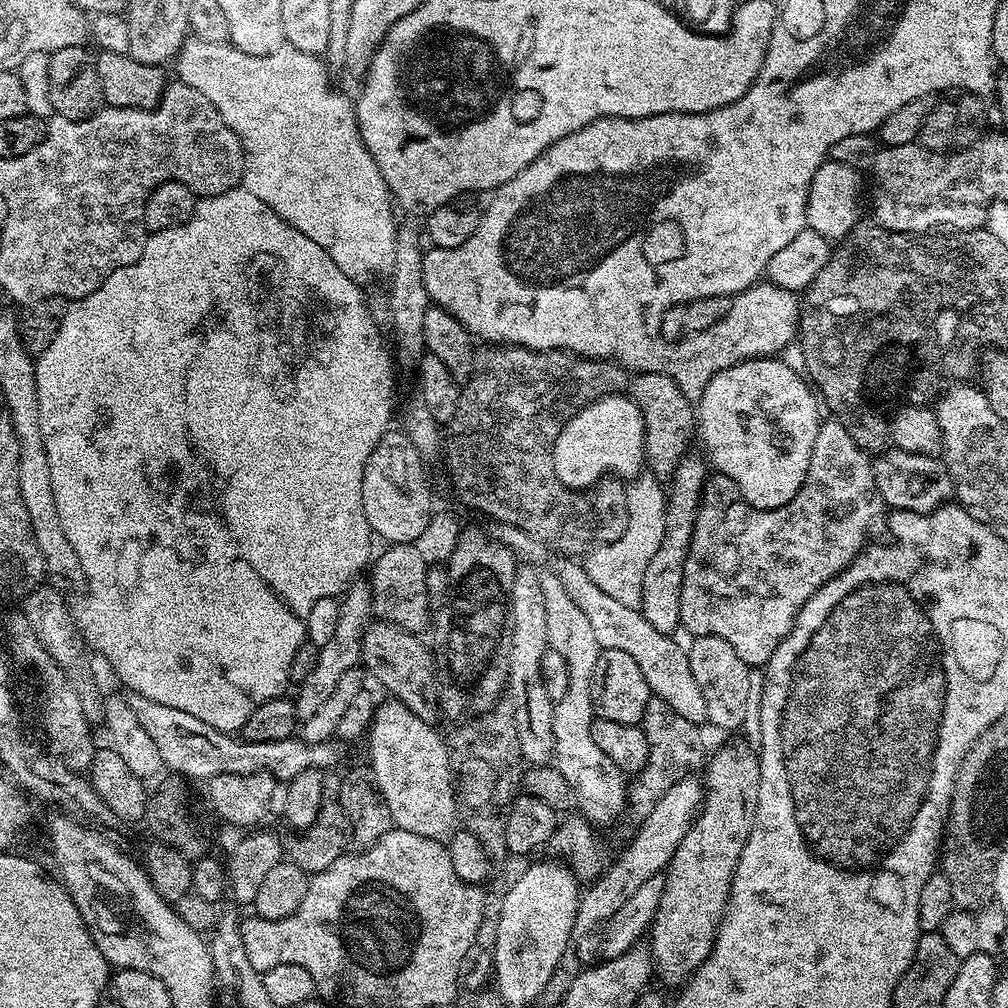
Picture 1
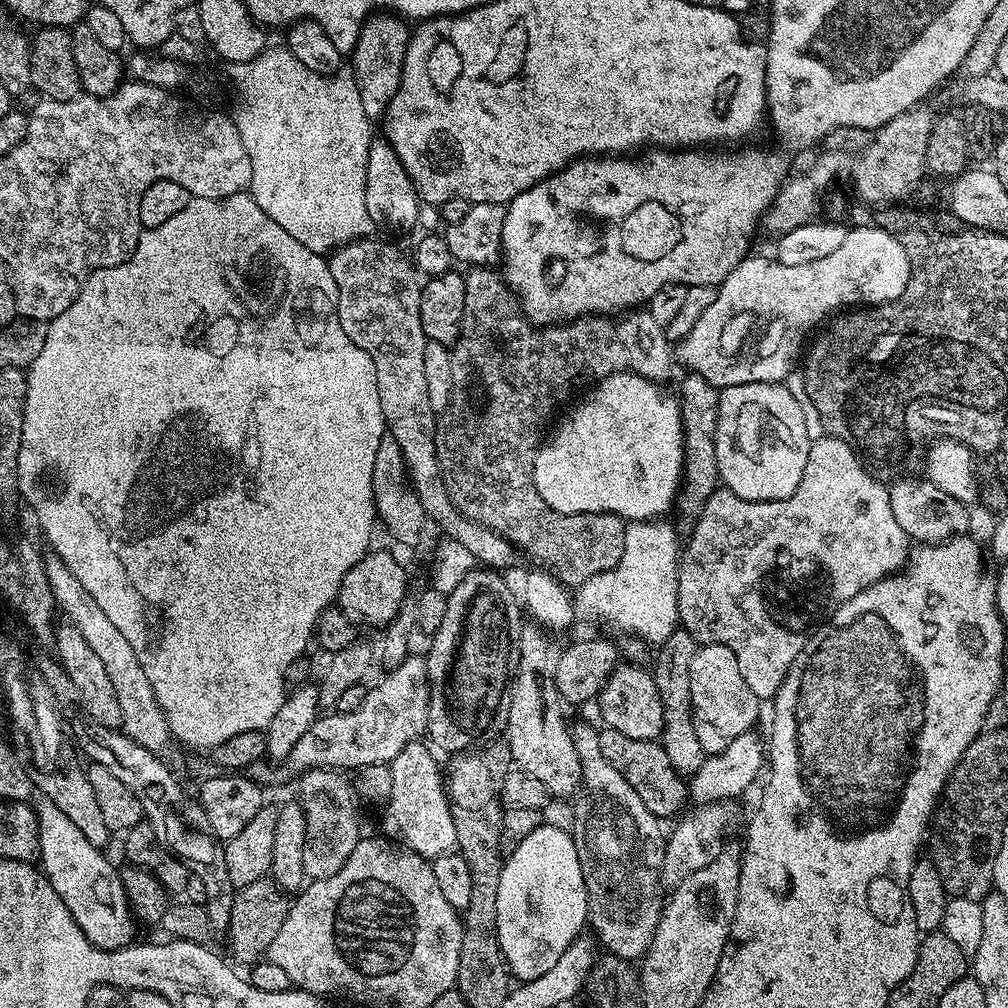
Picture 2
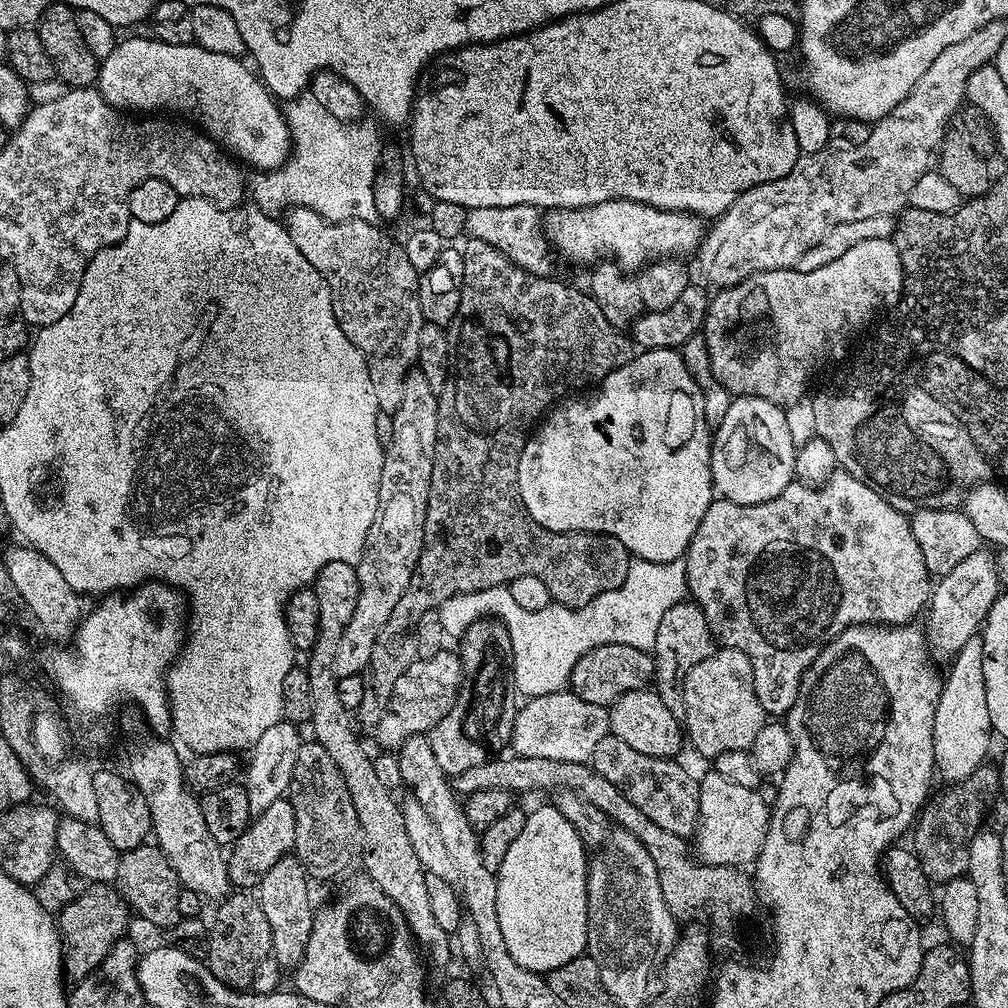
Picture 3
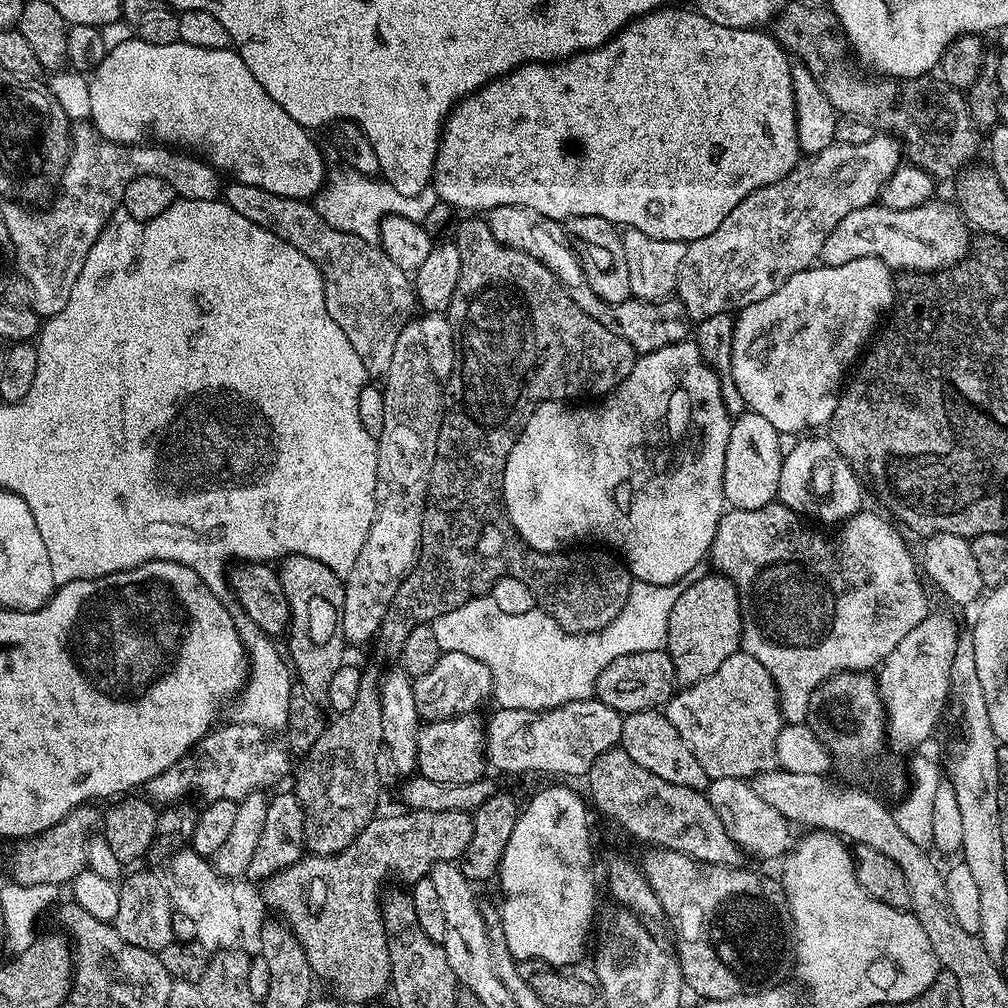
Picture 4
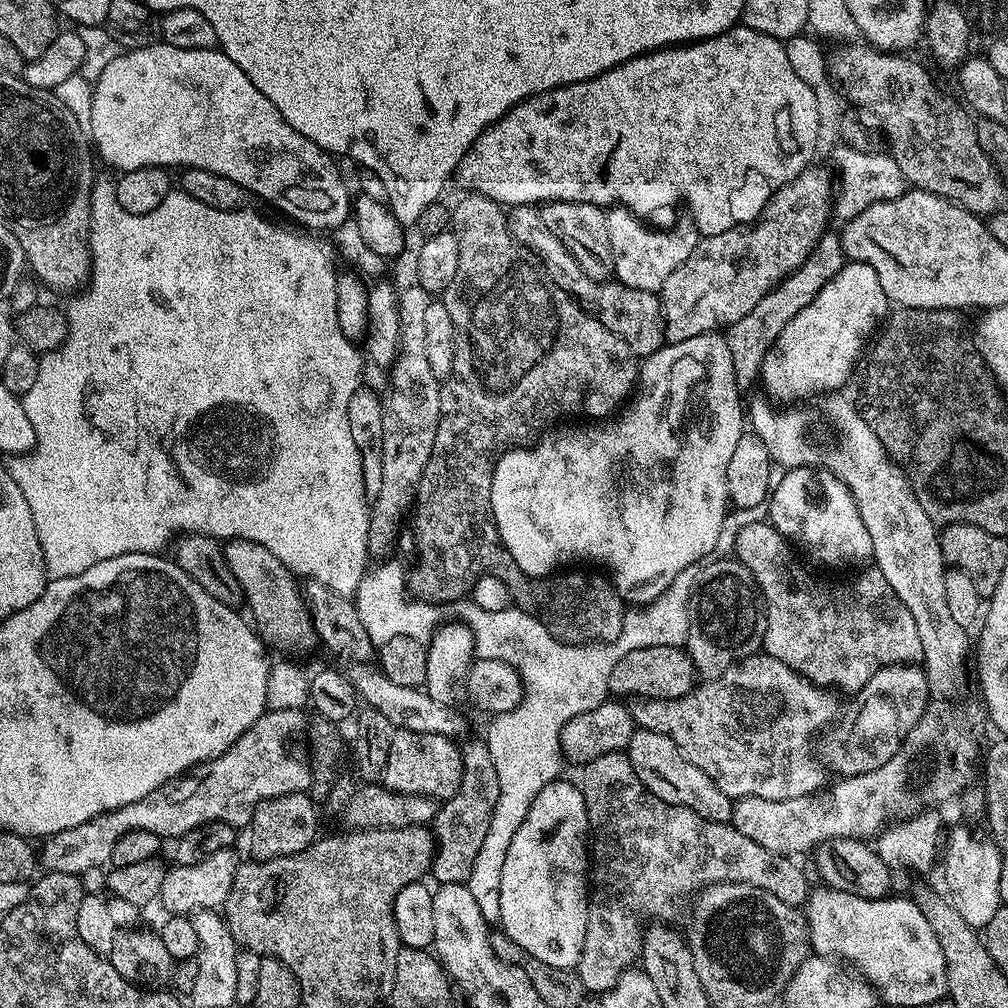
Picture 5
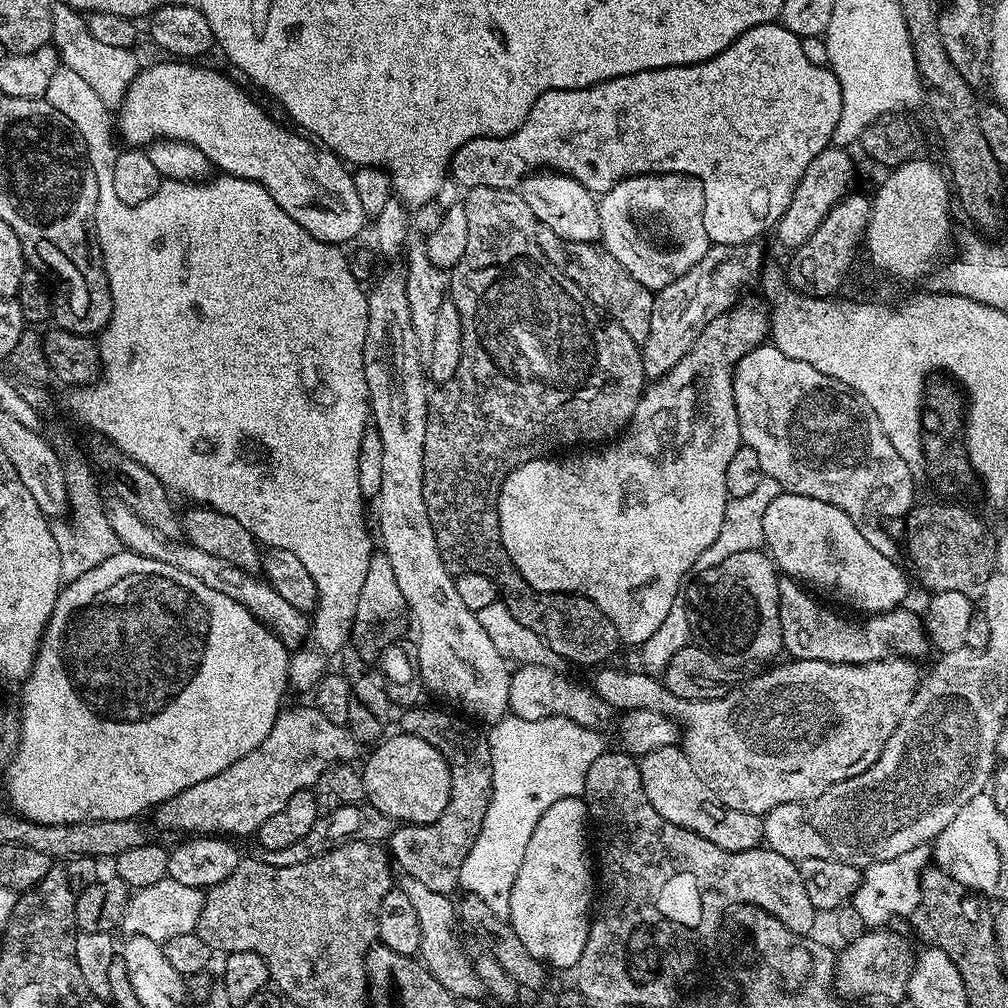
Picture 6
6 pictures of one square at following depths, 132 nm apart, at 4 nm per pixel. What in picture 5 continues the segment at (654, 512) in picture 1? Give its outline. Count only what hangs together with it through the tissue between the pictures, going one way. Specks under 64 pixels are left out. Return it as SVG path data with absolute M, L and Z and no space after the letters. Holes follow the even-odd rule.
M388 562L377 563L380 564L377 568L372 566L365 571L354 597L358 618L366 630L369 640L376 646L390 642L390 638L395 636L418 638L425 642L431 640L432 633L438 627L437 605L413 598L405 585L403 588L402 585L396 584L395 566L384 563ZM695 567L682 570L672 585L642 610L632 610L625 615L622 634L615 642L593 642L590 644L565 644L552 635L549 628L515 606L506 610L482 610L477 604L464 602L459 605L459 619L472 631L476 639L476 656L482 660L501 660L513 664L524 679L524 697L514 710L497 712L491 717L486 743L490 758L494 758L494 770L498 770L500 803L494 806L494 818L490 818L490 830L478 858L466 881L482 918L489 922L500 918L500 887L502 886L502 862L506 862L506 850L510 850L510 838L518 834L530 802L551 780L561 775L560 763L566 756L560 746L560 734L564 725L580 714L586 714L609 699L610 674L614 666L630 650L642 650L640 644L650 646L687 645L684 633L684 596L692 596L698 583Z

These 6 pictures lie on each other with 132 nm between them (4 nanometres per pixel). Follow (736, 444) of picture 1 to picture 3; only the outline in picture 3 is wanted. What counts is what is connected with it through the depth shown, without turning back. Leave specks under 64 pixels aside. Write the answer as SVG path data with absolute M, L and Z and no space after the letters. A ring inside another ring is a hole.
M757 396L735 397L730 402L726 418L715 425L712 436L712 486L715 495L725 500L732 496L730 502L736 502L736 484L732 484L732 480L752 480L752 484L756 484L756 472L764 472L764 476L760 476L760 484L768 480L768 484L780 484L780 488L786 490L786 486L793 483L796 474L797 451L798 446L790 436L787 426L787 414L781 405ZM752 448L768 448L764 456L768 456L768 460L776 460L776 464L756 464L756 452L752 452Z

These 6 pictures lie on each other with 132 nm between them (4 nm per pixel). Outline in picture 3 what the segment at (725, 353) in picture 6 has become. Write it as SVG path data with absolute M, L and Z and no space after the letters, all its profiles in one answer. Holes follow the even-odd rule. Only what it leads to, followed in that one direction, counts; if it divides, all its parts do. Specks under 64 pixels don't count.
M658 348L658 386L638 386L638 390L608 390L604 396L602 389L597 387L592 401L572 400L576 398L564 398L559 401L543 417L535 434L529 435L518 462L518 474L516 485L520 502L528 512L528 517L538 526L542 526L551 532L602 532L606 536L613 536L622 541L628 552L637 559L658 562L666 562L681 559L686 553L689 543L693 540L694 533L705 517L706 510L714 499L712 486L712 428L705 420L705 403L702 399L703 392L699 390L694 378L690 378L690 370L686 370L686 362L680 357L675 348ZM620 396L622 400L614 402L610 398ZM544 424L544 425L543 425ZM537 435L537 436L536 436Z

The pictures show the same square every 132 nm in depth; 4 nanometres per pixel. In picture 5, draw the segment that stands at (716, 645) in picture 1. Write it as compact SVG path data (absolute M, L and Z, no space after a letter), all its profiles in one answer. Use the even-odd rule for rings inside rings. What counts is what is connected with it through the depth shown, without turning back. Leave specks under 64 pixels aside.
M757 654L737 660L718 678L697 683L682 698L640 698L631 705L631 710L632 719L639 727L666 734L666 738L679 746L685 758L694 762L694 766L708 775L726 795L789 800L821 791L825 769L818 759L814 741L841 715L840 700L836 696L839 695L835 691L812 683L786 666L786 662L778 662L778 658L767 654Z

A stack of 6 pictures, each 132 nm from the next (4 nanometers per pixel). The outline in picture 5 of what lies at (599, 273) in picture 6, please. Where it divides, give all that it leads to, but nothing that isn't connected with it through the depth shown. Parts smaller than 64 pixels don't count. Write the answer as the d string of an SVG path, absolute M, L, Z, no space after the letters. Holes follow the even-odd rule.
M517 204L508 212L508 228L512 231L512 239L524 244L534 255L539 256L548 273L569 292L577 302L602 326L606 326L614 334L618 334L632 347L637 358L654 356L658 349L666 343L664 331L664 308L660 304L657 293L631 288L611 279L595 280L590 278L578 266L574 254L560 240L551 224L542 222L540 209L535 204Z

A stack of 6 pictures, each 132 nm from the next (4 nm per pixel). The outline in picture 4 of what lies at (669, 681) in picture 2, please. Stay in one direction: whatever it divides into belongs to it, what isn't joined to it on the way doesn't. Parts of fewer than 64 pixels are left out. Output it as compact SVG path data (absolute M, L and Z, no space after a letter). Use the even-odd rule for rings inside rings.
M719 574L704 576L682 590L668 623L668 657L674 662L674 674L681 689L702 682L730 654L741 651L740 635L744 629L744 613L740 610L740 595L730 578Z

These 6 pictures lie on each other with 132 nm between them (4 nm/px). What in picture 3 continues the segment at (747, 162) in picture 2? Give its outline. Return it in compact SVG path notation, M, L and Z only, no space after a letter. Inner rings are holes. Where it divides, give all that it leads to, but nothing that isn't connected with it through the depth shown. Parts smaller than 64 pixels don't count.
M607 200L589 208L557 208L547 213L543 225L549 245L566 259L592 266L611 258L625 270L639 270L661 258L680 258L683 252L695 253L706 235L705 221L691 212L664 212L633 200Z

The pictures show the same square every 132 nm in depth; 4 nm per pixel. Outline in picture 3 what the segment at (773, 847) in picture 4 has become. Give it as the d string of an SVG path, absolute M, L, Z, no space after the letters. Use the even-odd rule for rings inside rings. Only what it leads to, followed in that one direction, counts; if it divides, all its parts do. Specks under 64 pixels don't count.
M708 770L704 777L701 775L698 783L700 820L694 833L695 855L705 864L731 868L755 865L768 833L769 801L764 801L757 789L737 786L735 782L730 782L730 778L722 778L722 774L714 770Z

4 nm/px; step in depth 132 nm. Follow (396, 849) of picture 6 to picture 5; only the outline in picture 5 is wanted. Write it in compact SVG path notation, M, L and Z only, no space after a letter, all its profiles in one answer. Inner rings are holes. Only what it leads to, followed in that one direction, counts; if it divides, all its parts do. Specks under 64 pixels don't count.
M465 739L459 745L460 755L464 758L464 769L462 770L462 782L458 790L443 801L436 809L434 821L434 839L436 850L432 854L432 867L430 869L431 879L436 879L437 885L462 884L465 883L474 866L474 858L478 858L478 850L482 850L482 842L486 839L486 830L490 830L490 818L494 818L494 806L500 803L500 787L498 786L498 770L494 770L494 758L490 758L490 750L483 739Z

